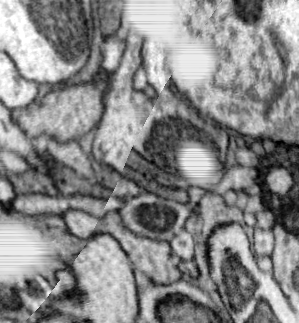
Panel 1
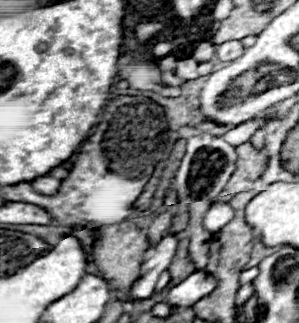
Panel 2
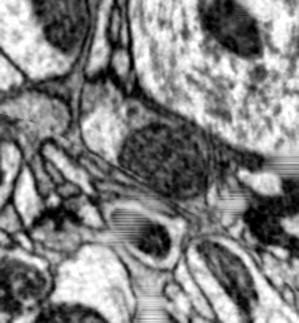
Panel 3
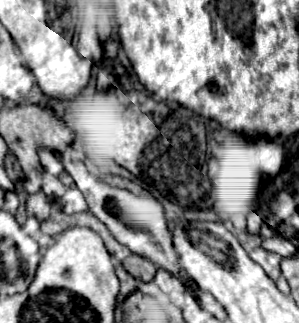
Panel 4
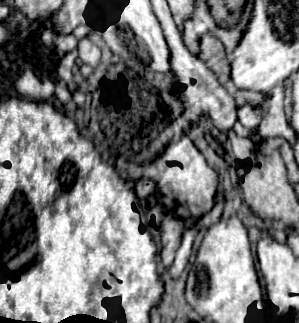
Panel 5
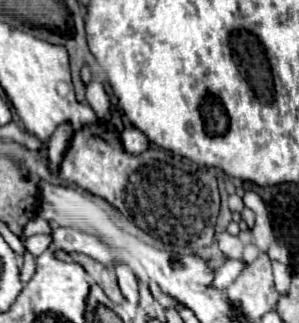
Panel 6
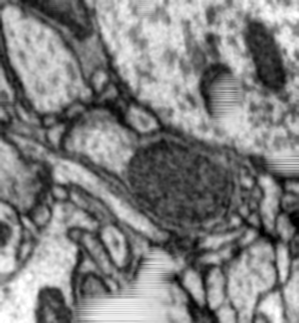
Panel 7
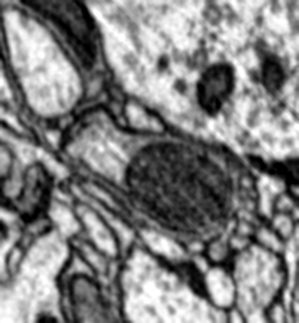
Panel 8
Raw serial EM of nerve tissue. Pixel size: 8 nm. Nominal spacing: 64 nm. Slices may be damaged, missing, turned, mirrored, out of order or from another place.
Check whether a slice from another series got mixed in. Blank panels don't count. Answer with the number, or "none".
none

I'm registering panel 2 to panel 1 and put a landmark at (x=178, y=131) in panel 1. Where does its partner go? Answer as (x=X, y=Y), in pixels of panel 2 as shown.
(x=113, y=144)

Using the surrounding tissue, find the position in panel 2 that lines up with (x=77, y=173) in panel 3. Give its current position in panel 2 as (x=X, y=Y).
(x=172, y=241)

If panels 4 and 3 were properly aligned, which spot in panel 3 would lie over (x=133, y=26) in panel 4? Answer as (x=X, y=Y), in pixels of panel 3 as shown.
(x=136, y=38)

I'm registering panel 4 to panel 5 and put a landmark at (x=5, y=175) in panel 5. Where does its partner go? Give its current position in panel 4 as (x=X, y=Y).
(x=272, y=60)

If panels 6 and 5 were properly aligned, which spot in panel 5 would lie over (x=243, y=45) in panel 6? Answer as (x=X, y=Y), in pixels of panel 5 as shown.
(x=16, y=249)

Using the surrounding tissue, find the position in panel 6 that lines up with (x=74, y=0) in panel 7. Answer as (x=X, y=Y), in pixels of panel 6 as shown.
(x=61, y=20)

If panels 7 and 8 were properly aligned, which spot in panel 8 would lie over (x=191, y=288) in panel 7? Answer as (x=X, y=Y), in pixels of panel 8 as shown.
(x=196, y=292)

